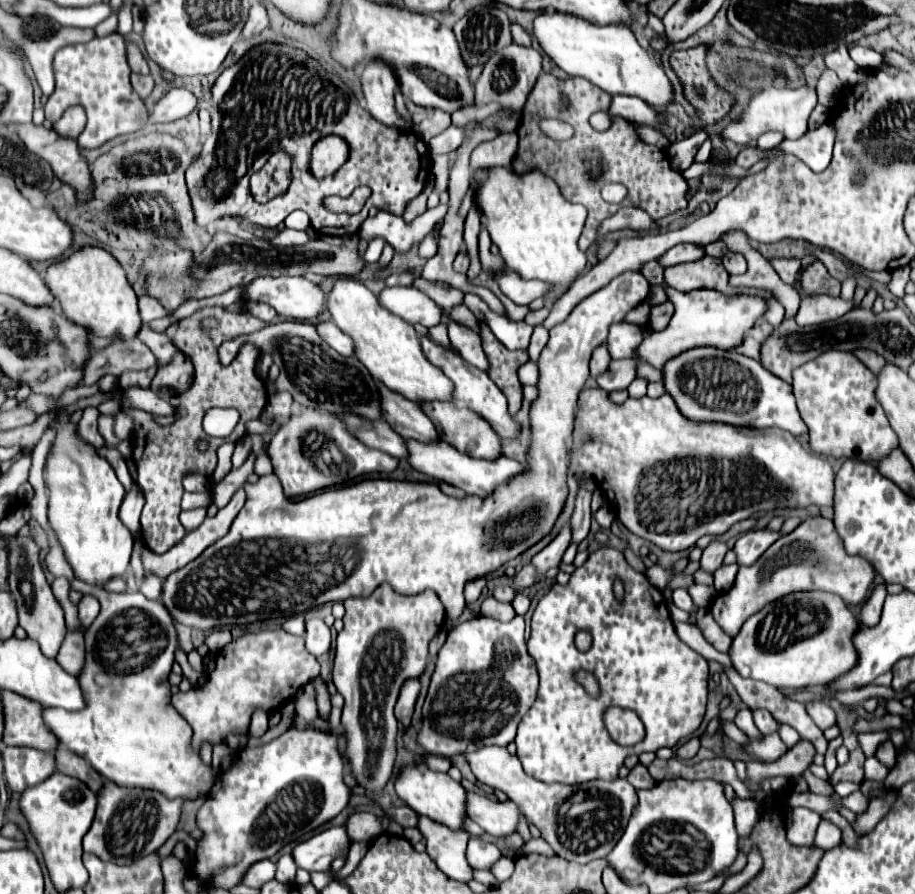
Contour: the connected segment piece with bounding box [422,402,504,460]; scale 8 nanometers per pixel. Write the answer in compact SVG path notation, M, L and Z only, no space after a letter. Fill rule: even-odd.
M432 402L432 406L422 406L422 410L432 418L432 422L436 422L436 430L444 434L444 442L452 444L458 452L468 454L472 458L484 458L484 460L498 460L500 456L504 456L502 440L500 436L496 436L494 428L480 414L474 414L466 406L458 408L458 404L448 406L448 402L446 404Z

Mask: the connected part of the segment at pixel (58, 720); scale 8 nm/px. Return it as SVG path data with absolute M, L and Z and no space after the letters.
M80 580L72 582L74 590L92 594L100 600L100 614L90 628L86 628L86 650L88 650L88 670L80 674L80 686L84 690L88 706L82 712L66 712L56 708L44 710L44 722L60 738L60 744L80 754L92 768L112 780L118 786L126 788L144 788L164 794L168 800L196 800L202 794L208 794L216 774L212 766L206 766L200 760L200 754L192 748L192 728L188 722L172 708L172 690L168 674L174 664L174 654L178 648L178 632L174 622L164 610L162 602L148 600L140 592L106 592L104 588L88 586Z

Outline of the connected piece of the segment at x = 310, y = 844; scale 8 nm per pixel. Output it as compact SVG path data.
M334 826L312 836L306 842L300 842L294 848L292 858L296 866L306 872L326 872L332 860L348 848L350 842L348 836L344 836L344 826Z

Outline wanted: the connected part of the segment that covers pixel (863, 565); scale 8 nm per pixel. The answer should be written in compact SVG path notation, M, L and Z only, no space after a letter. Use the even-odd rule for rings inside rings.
M814 516L804 520L794 532L778 538L752 566L742 566L738 570L734 586L722 596L722 608L716 622L726 634L736 636L750 614L756 614L768 602L780 600L792 592L822 590L838 594L846 604L864 604L872 592L874 580L876 570L872 562L846 554L834 522L824 516ZM772 568L776 568L776 572L772 572Z

